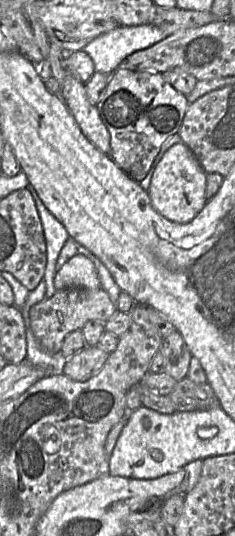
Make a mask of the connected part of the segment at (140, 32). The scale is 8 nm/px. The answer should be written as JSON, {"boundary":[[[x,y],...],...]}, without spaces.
{"boundary":[[[118,26],[92,40],[83,49],[93,60],[95,71],[112,75],[131,54],[162,41],[167,33],[155,26]]]}

